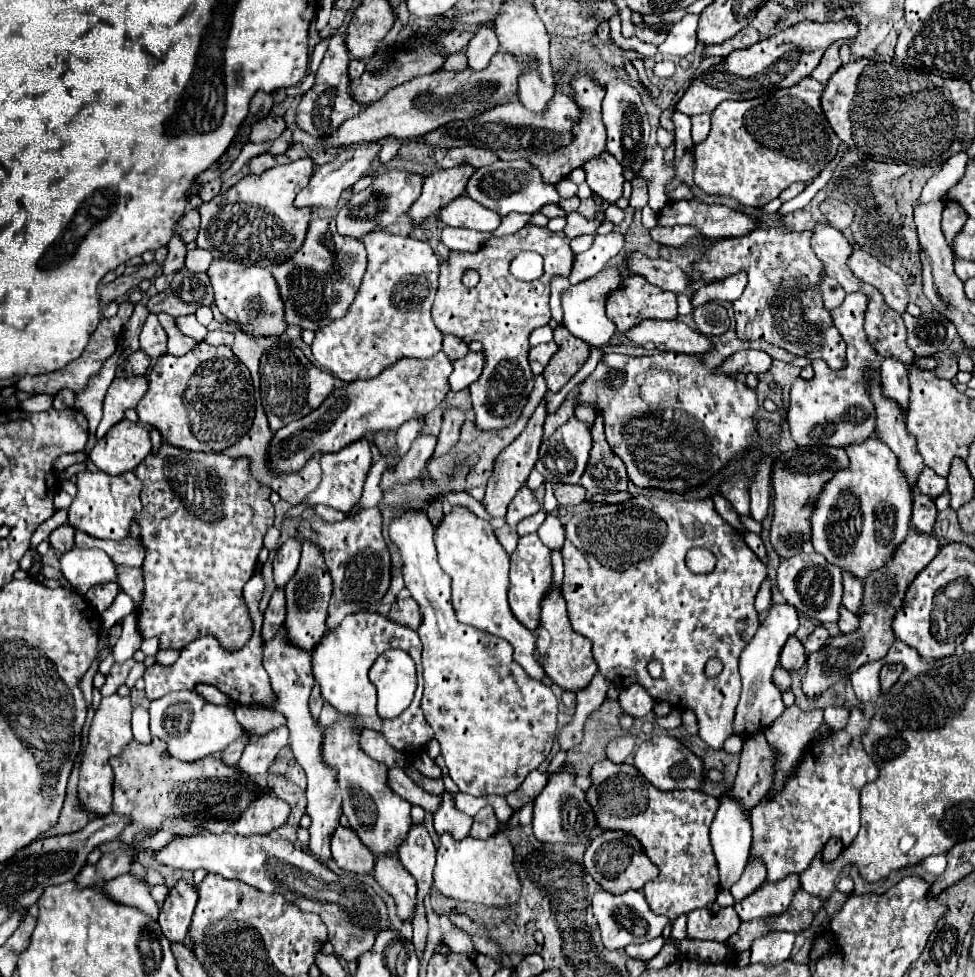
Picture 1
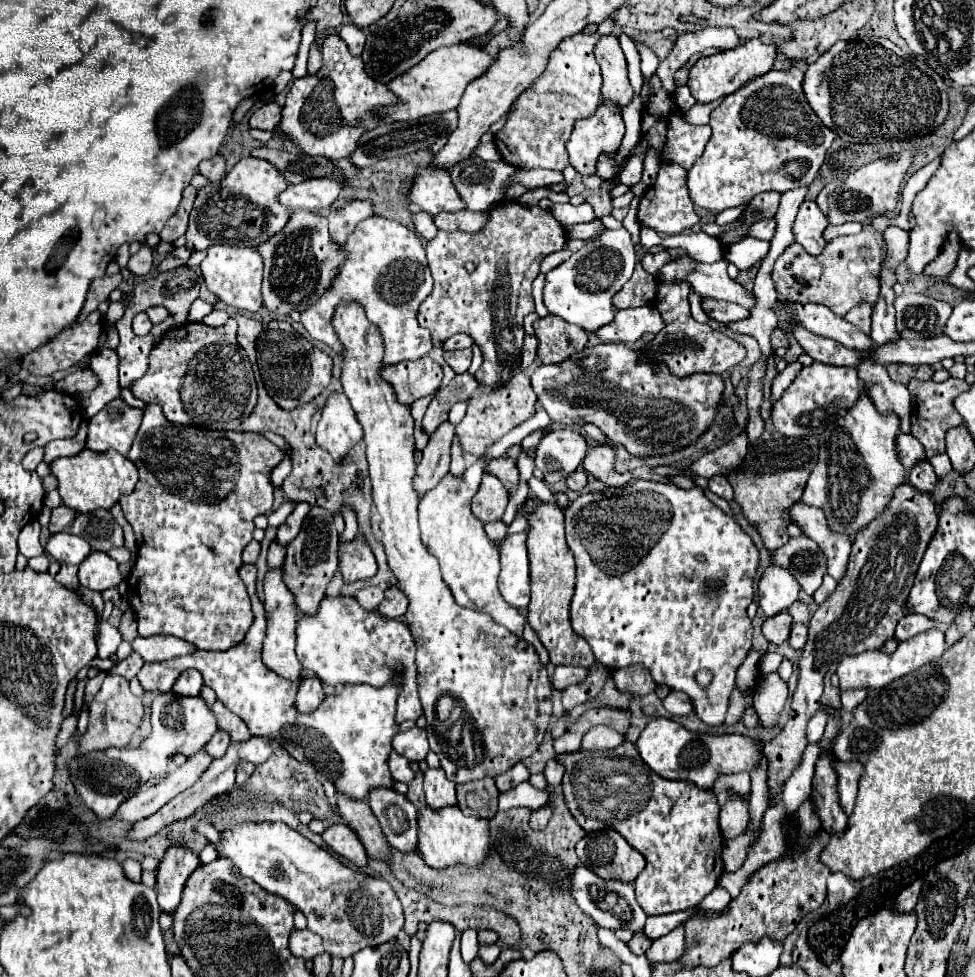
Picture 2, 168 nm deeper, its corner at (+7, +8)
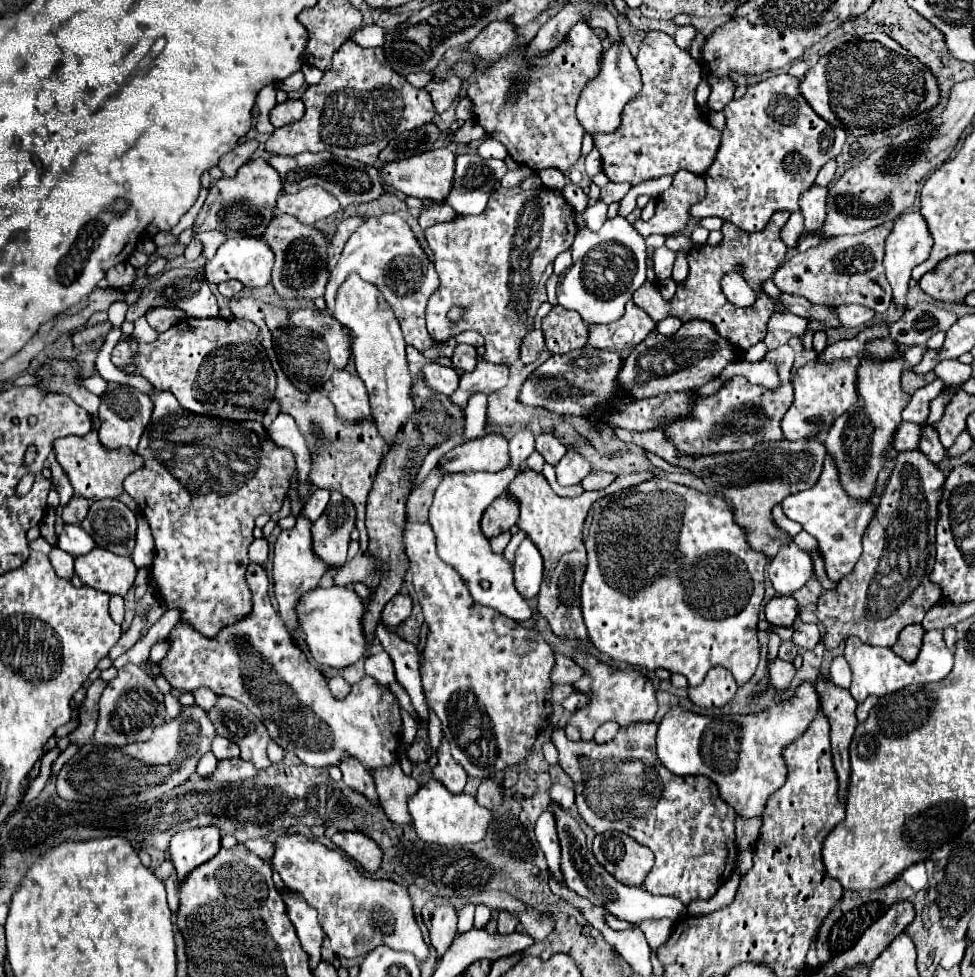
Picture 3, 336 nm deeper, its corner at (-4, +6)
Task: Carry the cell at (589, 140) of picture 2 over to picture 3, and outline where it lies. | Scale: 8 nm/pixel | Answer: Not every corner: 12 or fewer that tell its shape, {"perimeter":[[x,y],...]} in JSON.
{"perimeter":[[625,44],[609,46],[577,120],[595,136],[619,128],[641,86]]}

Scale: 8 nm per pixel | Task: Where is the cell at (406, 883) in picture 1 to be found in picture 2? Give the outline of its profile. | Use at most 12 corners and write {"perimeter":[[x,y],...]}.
{"perimeter":[[338,792],[338,812],[368,856],[388,860],[386,836],[366,800]]}

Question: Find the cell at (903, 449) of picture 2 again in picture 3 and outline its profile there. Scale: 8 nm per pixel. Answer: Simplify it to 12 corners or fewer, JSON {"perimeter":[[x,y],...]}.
{"perimeter":[[901,422],[893,446],[897,452],[917,450],[923,428]]}

